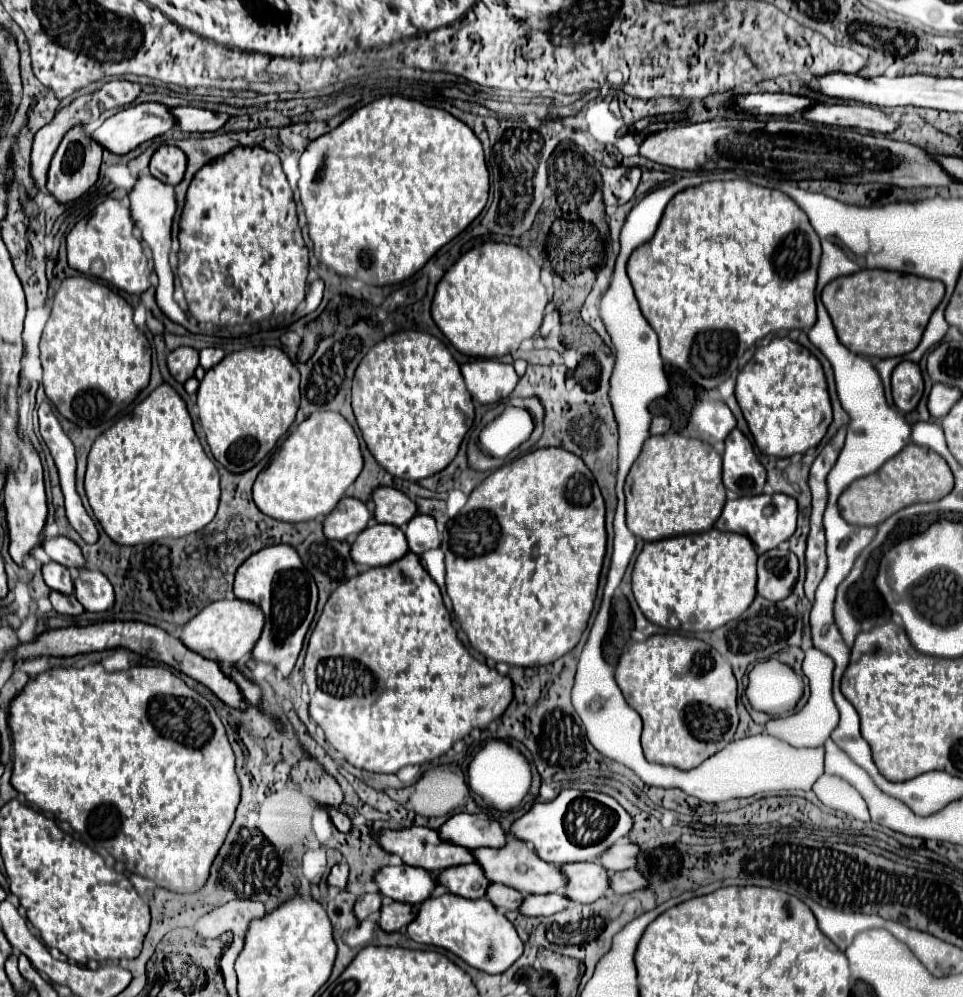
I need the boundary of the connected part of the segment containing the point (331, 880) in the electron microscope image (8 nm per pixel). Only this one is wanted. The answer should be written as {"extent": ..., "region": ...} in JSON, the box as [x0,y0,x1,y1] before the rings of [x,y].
{"extent":[327,861,349,889],"region":[[[345,861],[333,865],[329,877],[327,877],[327,885],[333,885],[337,889],[345,889],[347,885],[347,875],[349,875],[349,869],[345,867]]]}

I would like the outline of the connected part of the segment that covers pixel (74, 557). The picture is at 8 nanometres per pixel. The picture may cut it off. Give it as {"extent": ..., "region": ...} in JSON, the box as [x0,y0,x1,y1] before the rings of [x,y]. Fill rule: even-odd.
{"extent":[43,535,85,571],"region":[[[59,535],[59,537],[51,539],[51,541],[45,539],[43,549],[45,549],[45,553],[47,553],[53,561],[65,565],[65,567],[71,569],[71,571],[77,571],[79,567],[85,565],[85,559],[81,559],[79,547],[77,547],[75,541],[71,541],[69,537]]]}

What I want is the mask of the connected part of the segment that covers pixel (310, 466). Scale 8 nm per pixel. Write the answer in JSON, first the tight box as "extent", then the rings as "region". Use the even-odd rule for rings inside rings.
{"extent":[253,413,363,523],"region":[[[337,413],[309,415],[283,441],[270,461],[271,465],[255,480],[253,499],[265,515],[289,523],[329,515],[363,469],[363,455],[355,429]]]}

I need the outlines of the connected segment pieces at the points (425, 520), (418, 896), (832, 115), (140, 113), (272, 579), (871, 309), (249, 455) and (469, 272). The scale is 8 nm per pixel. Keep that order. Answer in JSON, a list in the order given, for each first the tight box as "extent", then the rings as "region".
[{"extent":[405,515,441,555],"region":[[[415,515],[409,521],[405,535],[409,541],[409,549],[417,555],[423,555],[425,551],[441,545],[441,535],[435,527],[435,519],[429,515]]]},{"extent":[373,867,437,905],"region":[[[381,867],[373,877],[377,891],[399,903],[419,905],[429,897],[431,889],[437,885],[435,877],[419,867]]]},{"extent":[803,103,899,133],"region":[[[817,103],[811,109],[803,111],[807,121],[823,123],[823,125],[837,125],[837,127],[853,127],[853,129],[867,129],[877,133],[893,133],[899,127],[899,121],[893,121],[889,113],[881,107],[873,105],[825,105]]]},{"extent":[91,103,173,155],"region":[[[139,103],[139,105],[125,107],[119,113],[115,113],[113,117],[109,117],[99,129],[95,129],[91,133],[91,139],[115,155],[125,155],[131,149],[135,149],[137,145],[141,145],[153,137],[159,137],[169,129],[173,129],[173,121],[171,121],[169,109],[165,105],[161,105],[161,103]]]},{"extent":[235,543,317,677],"region":[[[281,543],[265,547],[253,553],[235,575],[235,597],[243,601],[257,603],[265,613],[263,633],[253,649],[253,657],[257,661],[273,663],[283,677],[291,673],[299,651],[303,647],[303,639],[309,631],[309,625],[315,617],[317,607],[317,585],[313,575],[303,567],[303,561],[295,547]]]},{"extent":[821,269,945,357],"region":[[[863,269],[825,285],[821,301],[833,319],[837,337],[849,351],[867,357],[899,357],[911,353],[927,327],[931,313],[945,295],[941,281],[905,273]]]},{"extent":[197,347,299,473],"region":[[[251,347],[229,353],[217,367],[205,373],[197,391],[197,407],[213,457],[231,473],[249,471],[275,447],[279,437],[285,435],[295,421],[299,409],[299,369],[279,347]]]},{"extent":[431,243,547,357],"region":[[[483,243],[467,251],[439,281],[435,299],[431,305],[431,315],[449,343],[471,357],[503,357],[515,353],[521,341],[533,337],[543,321],[543,311],[547,305],[547,289],[541,283],[541,267],[533,257],[515,245],[505,243]]]}]

